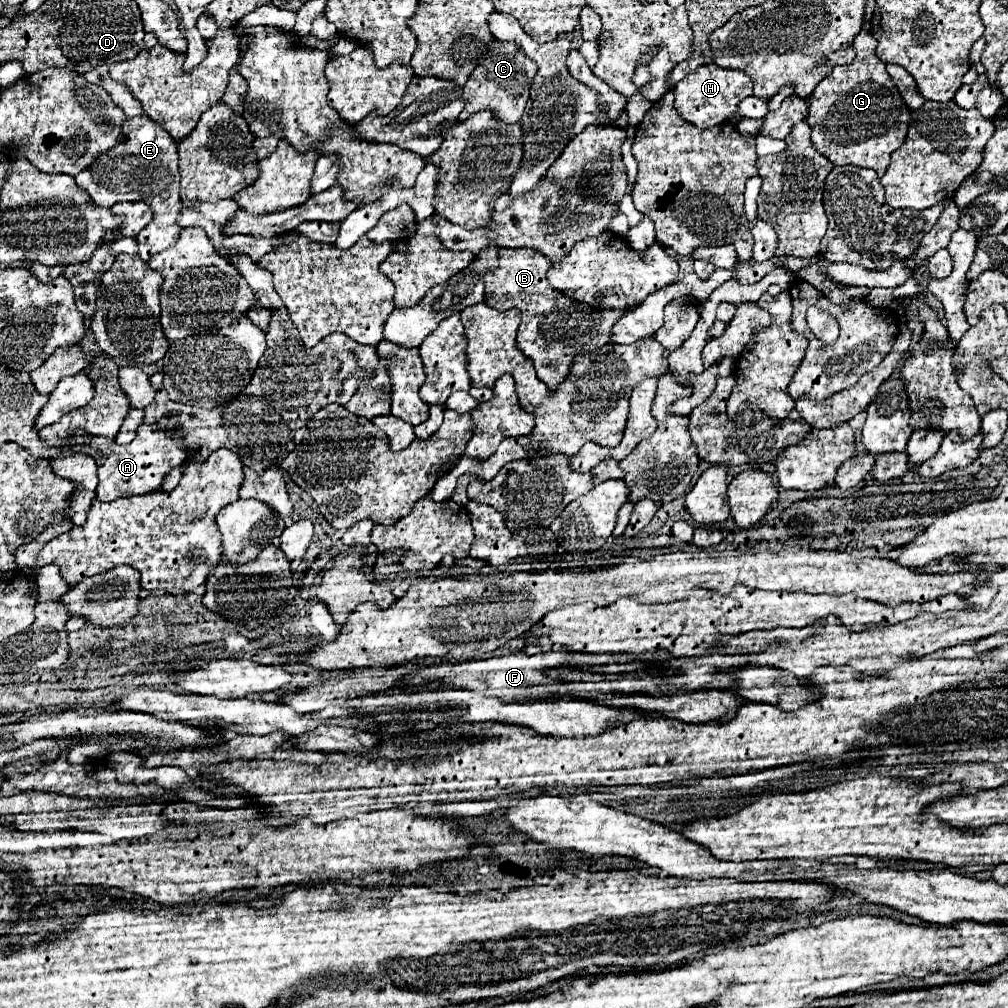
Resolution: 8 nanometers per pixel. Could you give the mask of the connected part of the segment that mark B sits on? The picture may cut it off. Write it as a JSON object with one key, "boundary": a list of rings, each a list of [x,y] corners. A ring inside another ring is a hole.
{"boundary":[[[499,249],[499,265],[485,273],[485,303],[493,309],[507,311],[519,309],[523,319],[517,333],[519,349],[533,359],[537,377],[555,391],[563,379],[567,379],[569,369],[577,355],[591,353],[611,343],[613,325],[625,315],[625,309],[587,309],[585,303],[573,301],[561,291],[553,289],[545,277],[551,261],[533,249]]]}

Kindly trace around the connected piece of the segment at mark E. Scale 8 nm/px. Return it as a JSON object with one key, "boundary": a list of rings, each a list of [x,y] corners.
{"boundary":[[[147,115],[123,121],[121,131],[125,137],[129,137],[129,145],[115,145],[113,149],[101,153],[95,163],[91,163],[75,177],[75,181],[91,195],[91,199],[99,207],[107,207],[109,203],[117,201],[145,201],[151,205],[151,227],[145,227],[137,237],[137,255],[143,261],[149,261],[149,257],[153,257],[155,253],[171,247],[171,243],[175,243],[175,237],[181,231],[181,227],[177,225],[177,215],[181,213],[177,143],[163,127],[147,119]]]}

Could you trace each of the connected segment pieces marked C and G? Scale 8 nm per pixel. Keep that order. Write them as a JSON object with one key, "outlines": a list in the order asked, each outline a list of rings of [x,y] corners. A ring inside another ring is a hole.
{"outlines":[[[[493,39],[491,47],[487,49],[483,61],[473,69],[467,85],[463,87],[463,99],[465,99],[465,109],[459,115],[459,121],[465,117],[473,115],[475,111],[481,111],[483,107],[491,107],[495,111],[497,119],[503,119],[507,123],[517,123],[521,121],[525,103],[529,99],[529,87],[533,83],[533,77],[537,75],[537,63],[529,59],[519,45],[515,43],[503,43]]],[[[861,31],[855,37],[855,61],[851,65],[833,67],[833,71],[815,87],[809,97],[807,123],[811,125],[811,141],[815,149],[833,165],[855,165],[875,169],[881,177],[889,165],[889,157],[907,137],[909,109],[885,71],[885,63],[875,55],[875,37]]]]}

